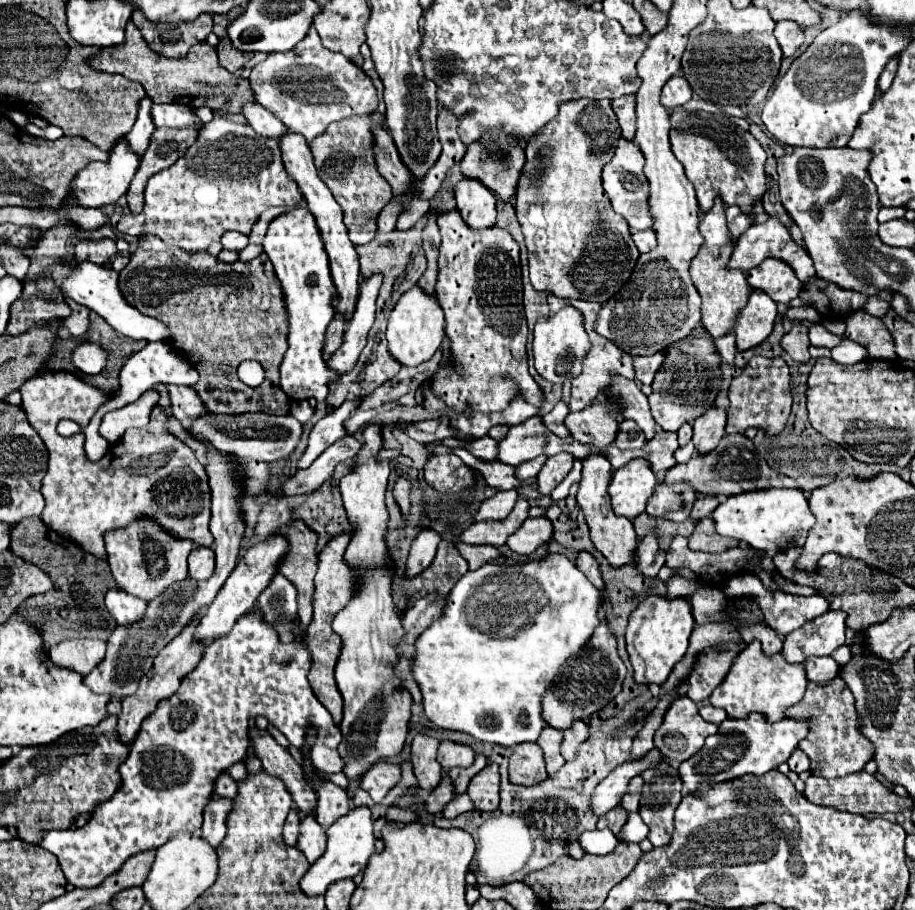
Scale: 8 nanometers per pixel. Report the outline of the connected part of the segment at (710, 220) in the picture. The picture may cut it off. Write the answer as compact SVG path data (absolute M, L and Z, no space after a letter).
M719 198L713 204L713 208L707 214L701 216L699 230L701 230L701 236L705 238L705 242L703 242L699 254L691 262L691 278L693 278L697 292L703 298L701 324L713 338L721 338L721 336L733 332L735 320L749 300L749 286L747 286L745 274L727 270L727 262L729 262L731 252L733 252L733 242L729 242L729 230L727 230L727 220L725 220L725 204Z

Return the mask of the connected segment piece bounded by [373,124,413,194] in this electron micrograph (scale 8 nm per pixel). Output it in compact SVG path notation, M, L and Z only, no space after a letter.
M373 126L373 142L375 142L375 162L381 176L389 182L393 188L393 194L401 194L409 190L409 182L413 182L413 176L405 168L405 164L399 158L399 152L393 144L393 138L389 136L385 126Z

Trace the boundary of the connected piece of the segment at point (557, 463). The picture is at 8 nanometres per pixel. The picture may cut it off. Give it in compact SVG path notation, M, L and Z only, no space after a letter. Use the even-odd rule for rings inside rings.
M567 452L549 456L541 472L537 474L537 492L541 496L549 496L565 480L571 466L573 466L573 456L569 456Z

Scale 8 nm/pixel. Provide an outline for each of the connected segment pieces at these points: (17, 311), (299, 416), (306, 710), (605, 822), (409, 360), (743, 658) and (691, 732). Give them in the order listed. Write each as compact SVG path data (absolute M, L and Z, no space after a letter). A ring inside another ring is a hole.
M33 298L29 302L17 300L13 310L11 310L11 320L7 326L7 332L17 336L27 332L31 326L35 326L41 320L51 320L51 318L63 318L67 316L69 310L65 304L47 304L39 298Z
M307 400L292 401L290 406L290 414L299 422L305 423L314 415L314 409L310 406Z
M255 610L241 616L227 636L211 642L205 648L205 654L199 660L197 668L181 680L179 690L171 698L161 700L157 710L141 724L141 730L135 742L131 744L129 756L119 768L123 782L121 788L113 794L113 798L95 808L87 826L71 828L67 832L65 830L45 832L40 846L57 856L65 878L73 886L99 886L103 878L117 872L127 858L139 852L159 848L175 832L199 830L203 822L203 808L213 794L215 778L221 772L225 772L231 764L241 762L245 758L247 742L249 742L247 740L249 724L259 714L265 716L271 724L275 724L287 736L287 740L297 748L303 746L307 724L313 722L317 730L313 752L309 752L313 764L317 766L317 770L325 774L335 774L343 770L343 760L337 752L337 746L341 742L341 732L335 726L327 708L319 704L319 700L315 698L307 682L311 656L303 640L305 634L297 624L295 624L295 634L297 640L293 644L281 644L275 630L267 626L261 614ZM175 722L191 722L191 724L185 730L175 732L173 730Z
M613 808L613 810L609 810L605 816L601 816L599 818L599 822L597 822L597 828L601 830L601 828L609 828L613 834L619 834L619 830L621 830L621 826L625 824L625 820L627 820L627 812L623 810L623 808Z
M413 286L409 292L401 296L397 306L393 308L387 324L387 348L393 360L397 360L403 366L417 366L421 362L427 362L441 346L443 334L445 334L445 314L439 306L435 296L427 296L419 286Z
M751 642L733 662L727 678L709 696L711 706L723 708L729 718L745 718L753 712L763 714L771 722L783 720L785 710L797 704L805 694L807 678L803 664L787 664L781 654L765 656L759 642Z
M681 696L667 710L665 720L655 734L655 746L665 758L685 762L703 748L705 738L713 732L717 732L717 726L705 722L699 716L697 704L687 696Z

